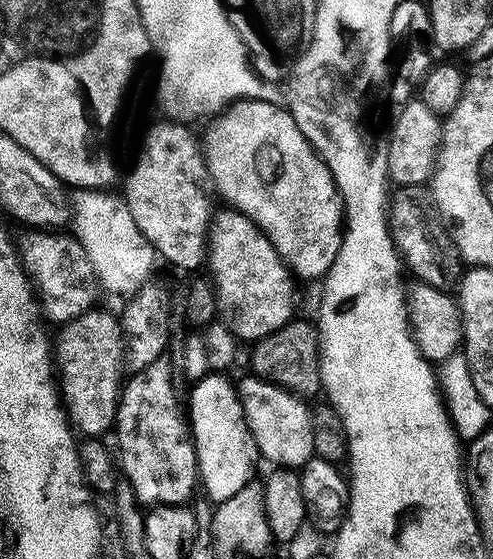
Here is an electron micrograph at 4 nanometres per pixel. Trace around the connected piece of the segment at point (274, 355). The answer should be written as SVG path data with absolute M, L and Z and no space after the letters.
M296 318L286 324L277 334L258 341L254 345L250 370L256 377L267 380L279 388L300 398L320 395L323 392L321 362L319 361L319 329L302 318Z

